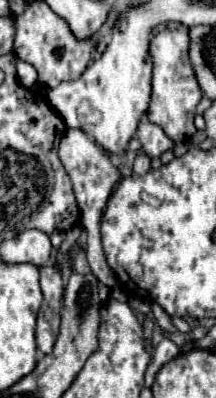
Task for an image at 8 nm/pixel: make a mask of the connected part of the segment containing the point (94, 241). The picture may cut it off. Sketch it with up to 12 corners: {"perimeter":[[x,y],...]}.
{"perimeter":[[69,128],[59,160],[89,234],[93,276],[115,288],[99,220],[119,170],[83,130]]}

